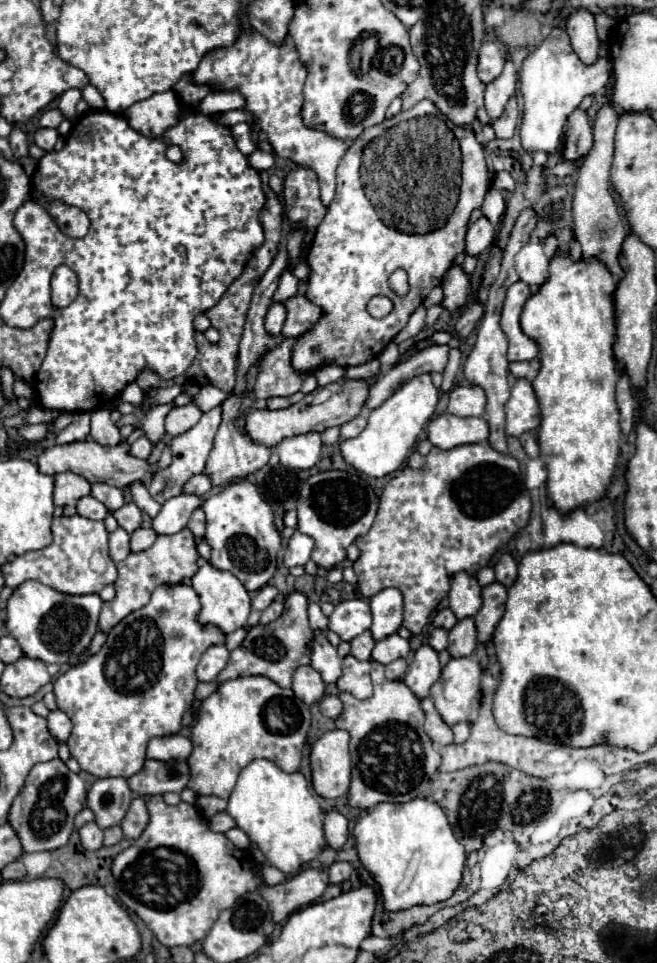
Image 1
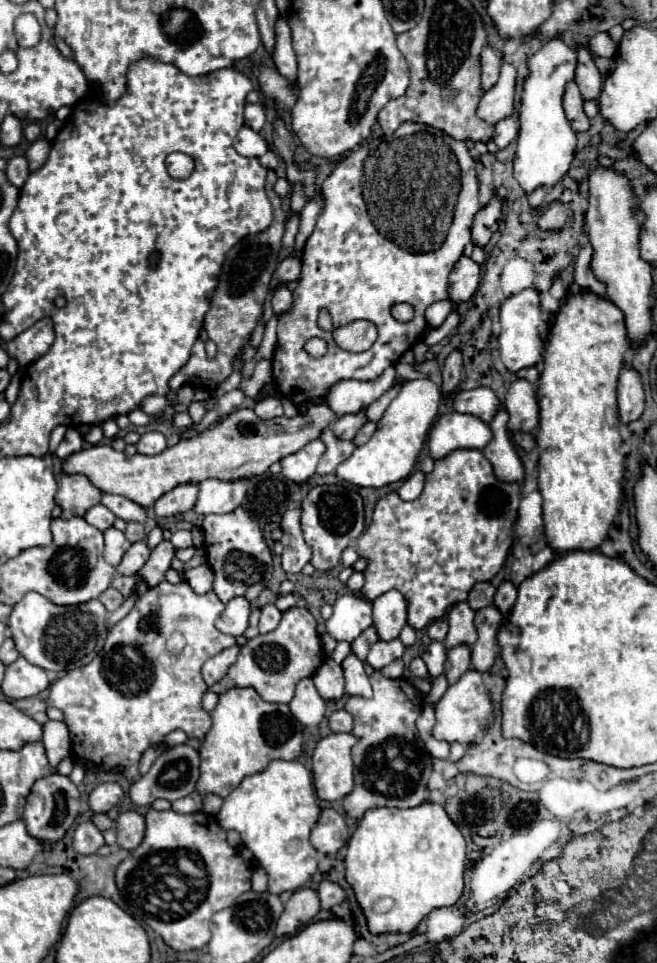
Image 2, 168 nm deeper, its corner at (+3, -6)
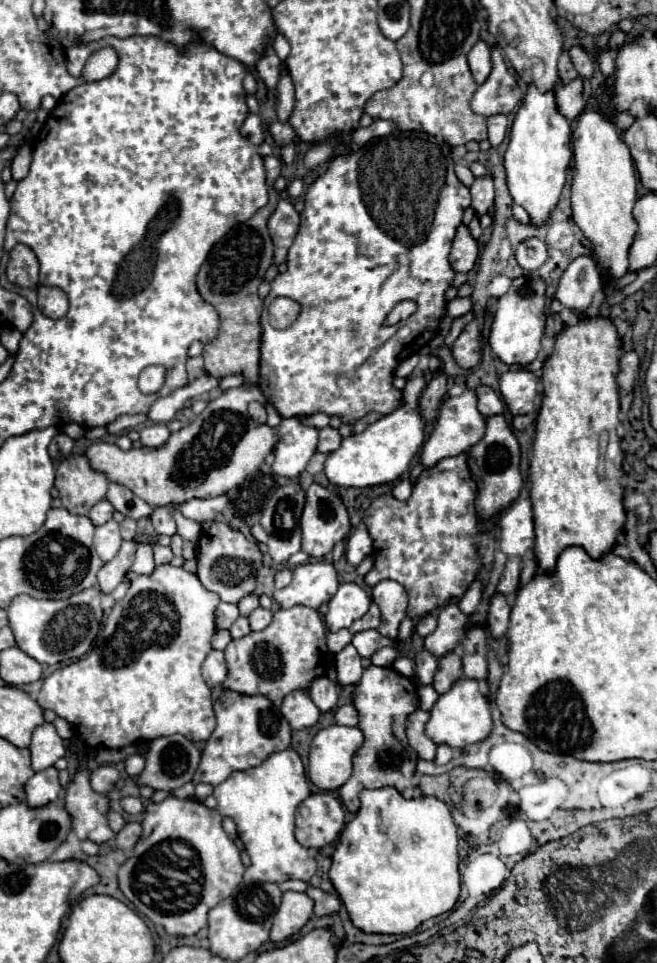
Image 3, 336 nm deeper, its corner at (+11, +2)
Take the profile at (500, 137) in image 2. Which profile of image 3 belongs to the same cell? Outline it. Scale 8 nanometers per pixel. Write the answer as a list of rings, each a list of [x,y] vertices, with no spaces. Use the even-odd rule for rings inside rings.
[[[496,114],[496,116],[490,116],[486,122],[488,122],[488,140],[492,146],[498,146],[506,138],[508,120],[504,114]]]

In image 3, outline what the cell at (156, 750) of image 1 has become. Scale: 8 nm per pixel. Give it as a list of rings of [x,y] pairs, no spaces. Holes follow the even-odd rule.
[[[130,754],[130,756],[124,760],[124,764],[126,764],[128,776],[138,776],[140,770],[144,770],[144,758],[142,758],[140,754]]]

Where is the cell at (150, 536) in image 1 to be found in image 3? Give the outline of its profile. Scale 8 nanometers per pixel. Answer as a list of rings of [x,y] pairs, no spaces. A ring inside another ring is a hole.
[[[128,540],[128,542],[122,542],[120,546],[120,552],[110,560],[106,562],[100,572],[98,572],[98,588],[108,594],[112,592],[124,578],[124,574],[130,570],[132,562],[134,562],[134,552],[136,552],[136,542],[134,540]]]

